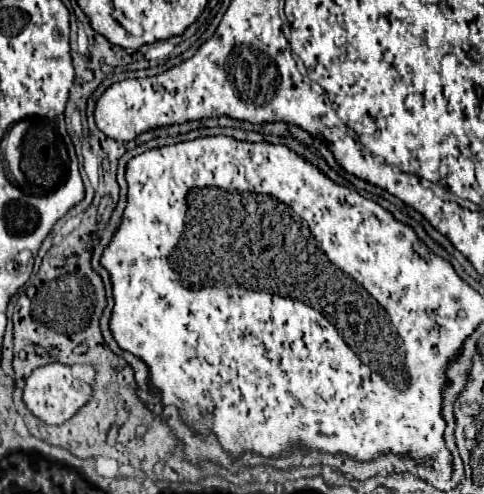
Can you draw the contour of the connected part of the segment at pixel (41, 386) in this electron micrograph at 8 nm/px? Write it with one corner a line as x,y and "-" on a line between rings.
59,362
35,368
33,374
27,378
25,388
23,388
23,402
25,402
27,410
33,416
37,416
39,420
43,420
45,424
63,424
89,398
91,398
91,388
85,382
75,380
73,374
71,374
71,368
65,366
65,364
59,364

